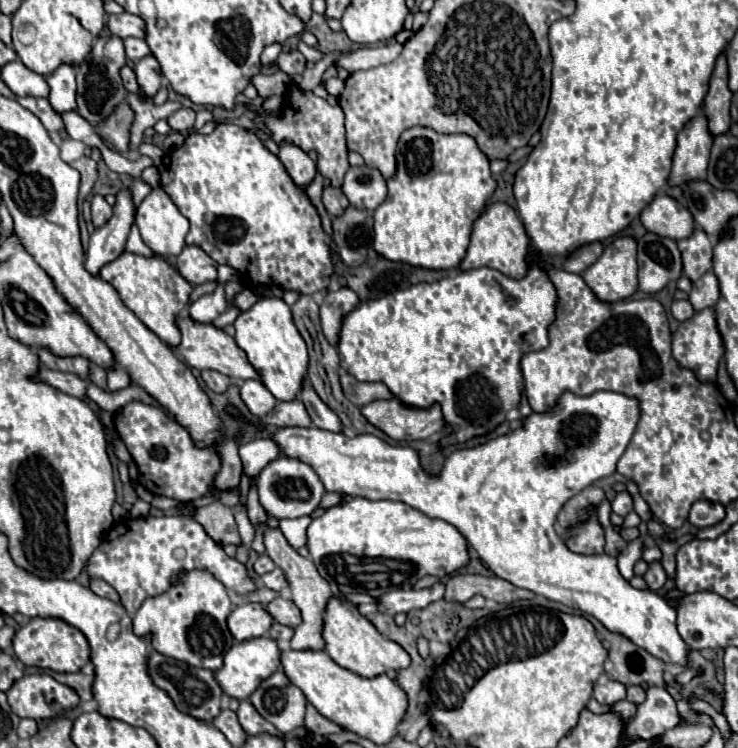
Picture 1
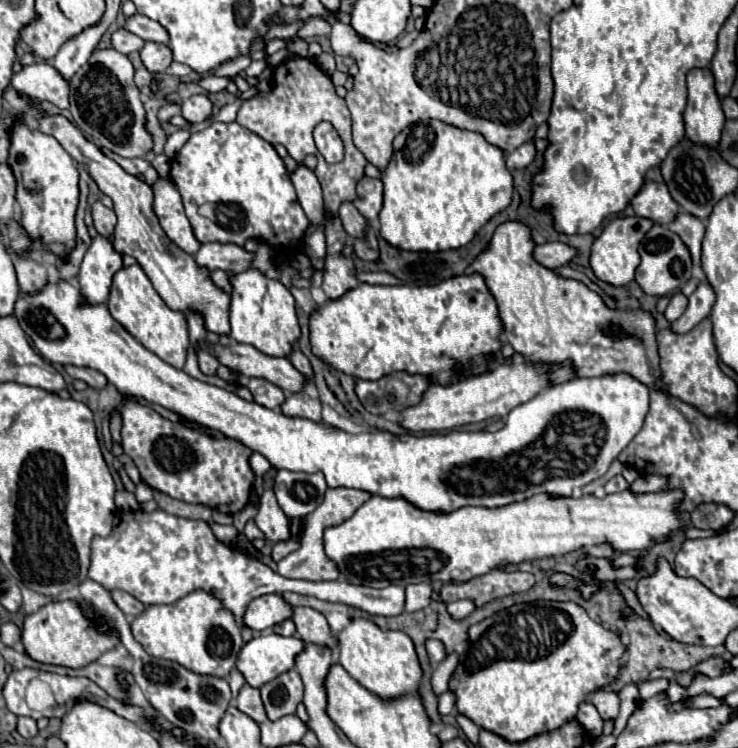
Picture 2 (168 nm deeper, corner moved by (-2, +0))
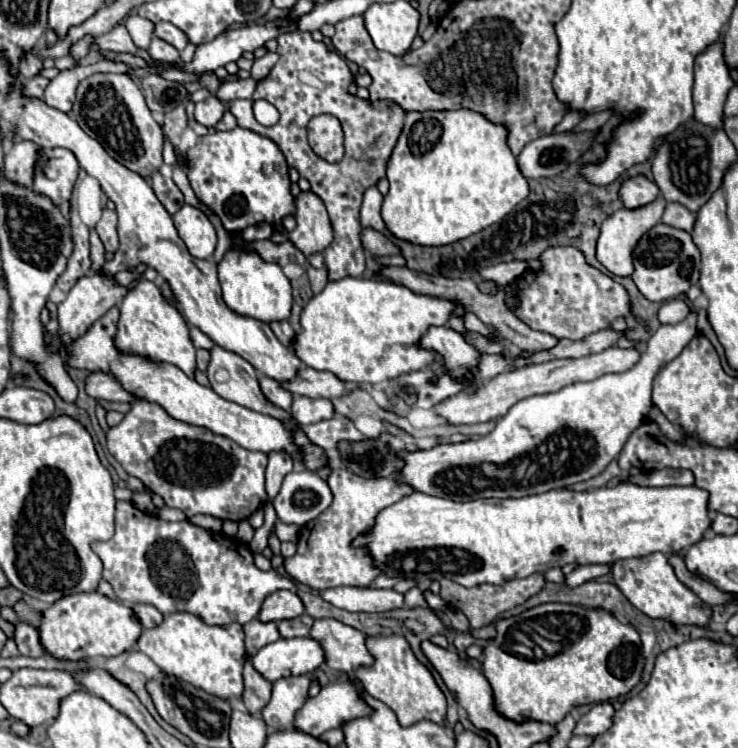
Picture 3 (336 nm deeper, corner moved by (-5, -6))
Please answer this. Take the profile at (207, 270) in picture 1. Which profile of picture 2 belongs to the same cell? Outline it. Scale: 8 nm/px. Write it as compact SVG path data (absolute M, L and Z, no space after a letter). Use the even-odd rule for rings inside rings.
M203 243L193 259L201 269L207 269L209 273L213 273L215 269L223 269L225 273L243 273L249 269L253 255L243 247L231 243Z

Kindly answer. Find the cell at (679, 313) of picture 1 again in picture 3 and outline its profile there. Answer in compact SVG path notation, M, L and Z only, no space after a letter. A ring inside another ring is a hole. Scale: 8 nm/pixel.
M670 299L670 301L664 301L662 307L658 309L658 321L660 323L680 323L682 319L686 319L688 313L690 313L690 307L686 305L684 299Z

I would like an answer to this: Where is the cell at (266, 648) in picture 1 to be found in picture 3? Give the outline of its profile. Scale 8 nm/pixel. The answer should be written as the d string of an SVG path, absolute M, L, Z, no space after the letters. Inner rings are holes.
M312 637L280 639L262 647L254 655L252 663L268 681L274 683L282 677L314 673L324 663L324 651Z

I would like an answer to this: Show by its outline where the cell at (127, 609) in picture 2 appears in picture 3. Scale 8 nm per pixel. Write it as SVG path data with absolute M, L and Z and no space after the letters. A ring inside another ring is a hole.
M134 605L132 609L134 609L134 613L138 615L138 619L142 621L142 625L144 625L146 629L156 627L156 625L162 623L162 619L164 619L164 615L162 615L156 607L152 607L152 605Z

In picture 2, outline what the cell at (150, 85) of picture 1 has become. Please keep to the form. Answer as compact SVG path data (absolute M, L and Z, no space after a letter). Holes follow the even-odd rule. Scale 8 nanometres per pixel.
M145 43L141 49L141 61L151 73L163 73L171 65L171 51L167 45L159 43Z

